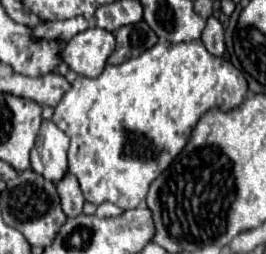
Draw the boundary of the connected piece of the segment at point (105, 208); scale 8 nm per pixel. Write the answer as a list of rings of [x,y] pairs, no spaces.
[[[110,202],[100,204],[98,210],[96,210],[96,216],[98,216],[98,218],[116,218],[116,216],[120,216],[120,214],[124,214],[124,210],[118,208],[116,204],[110,204]]]

